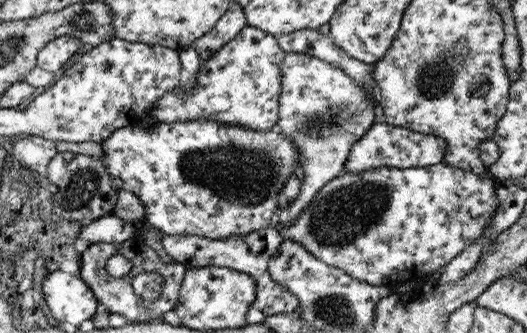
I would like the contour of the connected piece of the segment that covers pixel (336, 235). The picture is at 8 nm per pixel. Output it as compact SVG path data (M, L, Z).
M444 161L440 164L426 167L378 167L364 173L351 171L350 173L343 173L340 177L326 183L314 196L314 199L304 209L299 218L295 219L291 225L274 225L274 227L283 235L284 240L294 240L301 243L302 247L305 247L316 259L344 271L347 275L360 282L365 282L372 286L388 286L409 281L421 283L430 273L435 272L439 267L446 267L450 260L453 260L460 251L472 245L478 238L483 236L483 231L489 226L498 203L496 181L497 179L494 176L476 175L471 170L452 167Z

